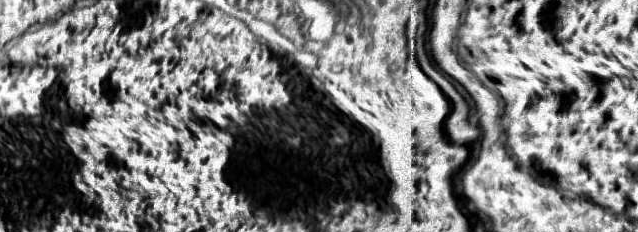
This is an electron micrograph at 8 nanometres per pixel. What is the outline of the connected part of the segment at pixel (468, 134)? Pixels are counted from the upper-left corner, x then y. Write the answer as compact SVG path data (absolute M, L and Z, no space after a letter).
M450 79L448 81L436 81L436 85L444 91L444 95L452 103L452 111L444 123L448 139L456 145L472 143L480 135L480 131L478 131L478 127L470 125L470 121L468 121L468 105L466 105L464 97L456 91L456 87L452 85Z

